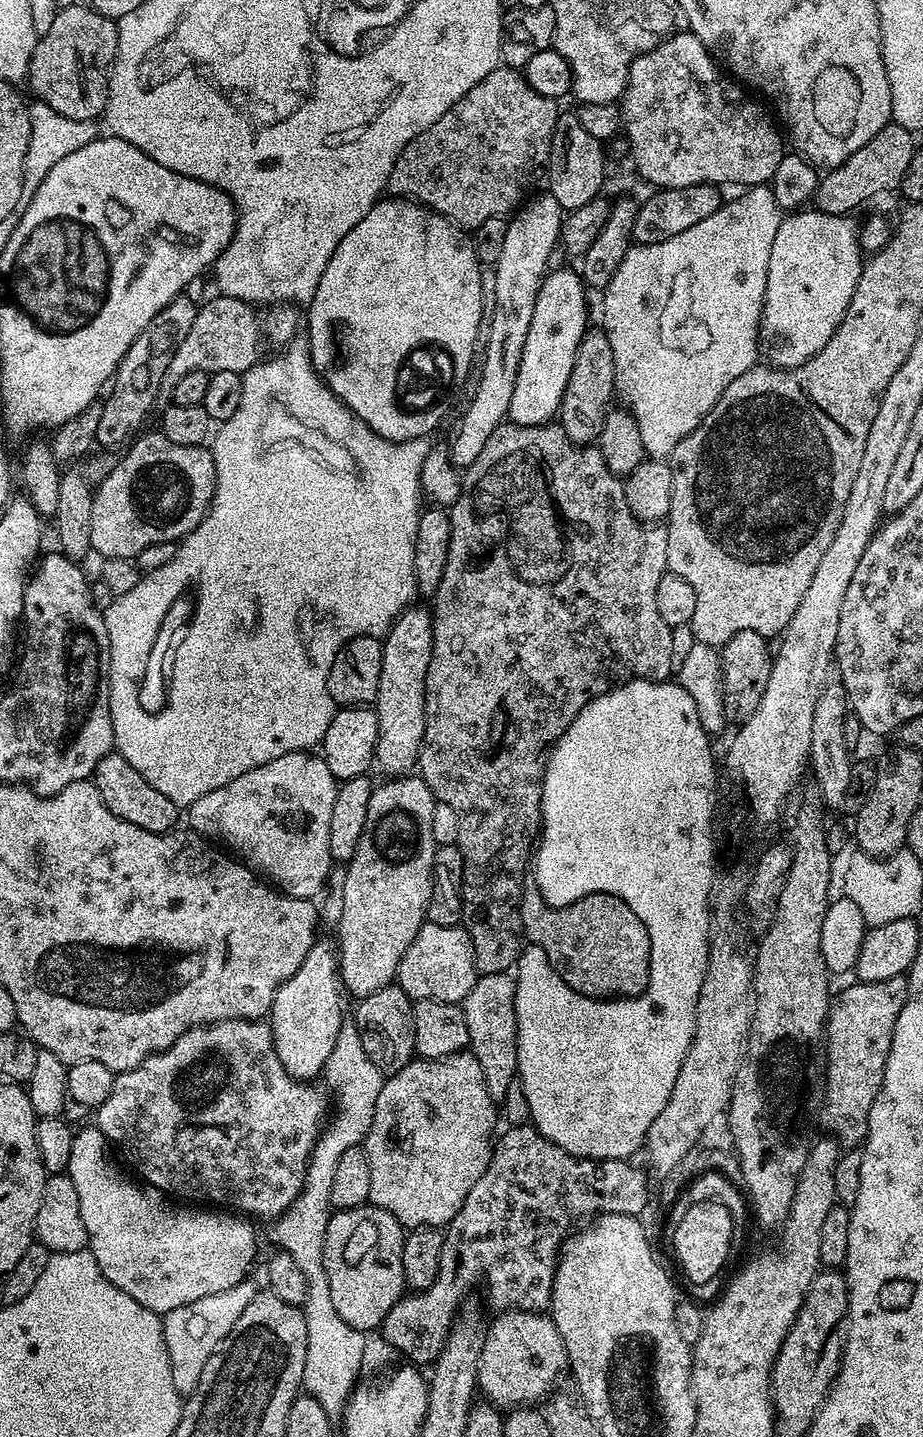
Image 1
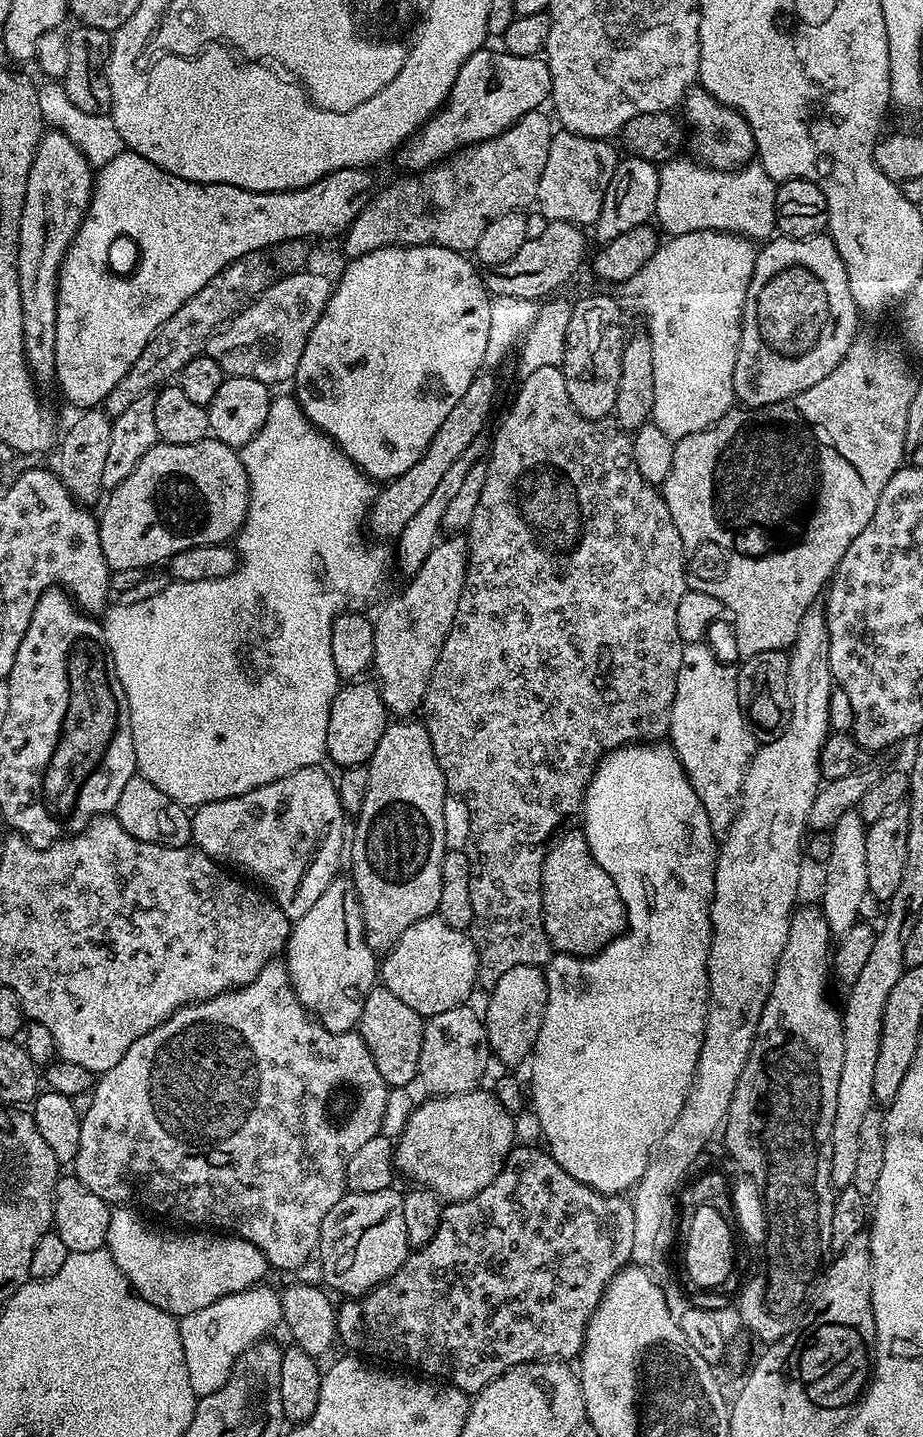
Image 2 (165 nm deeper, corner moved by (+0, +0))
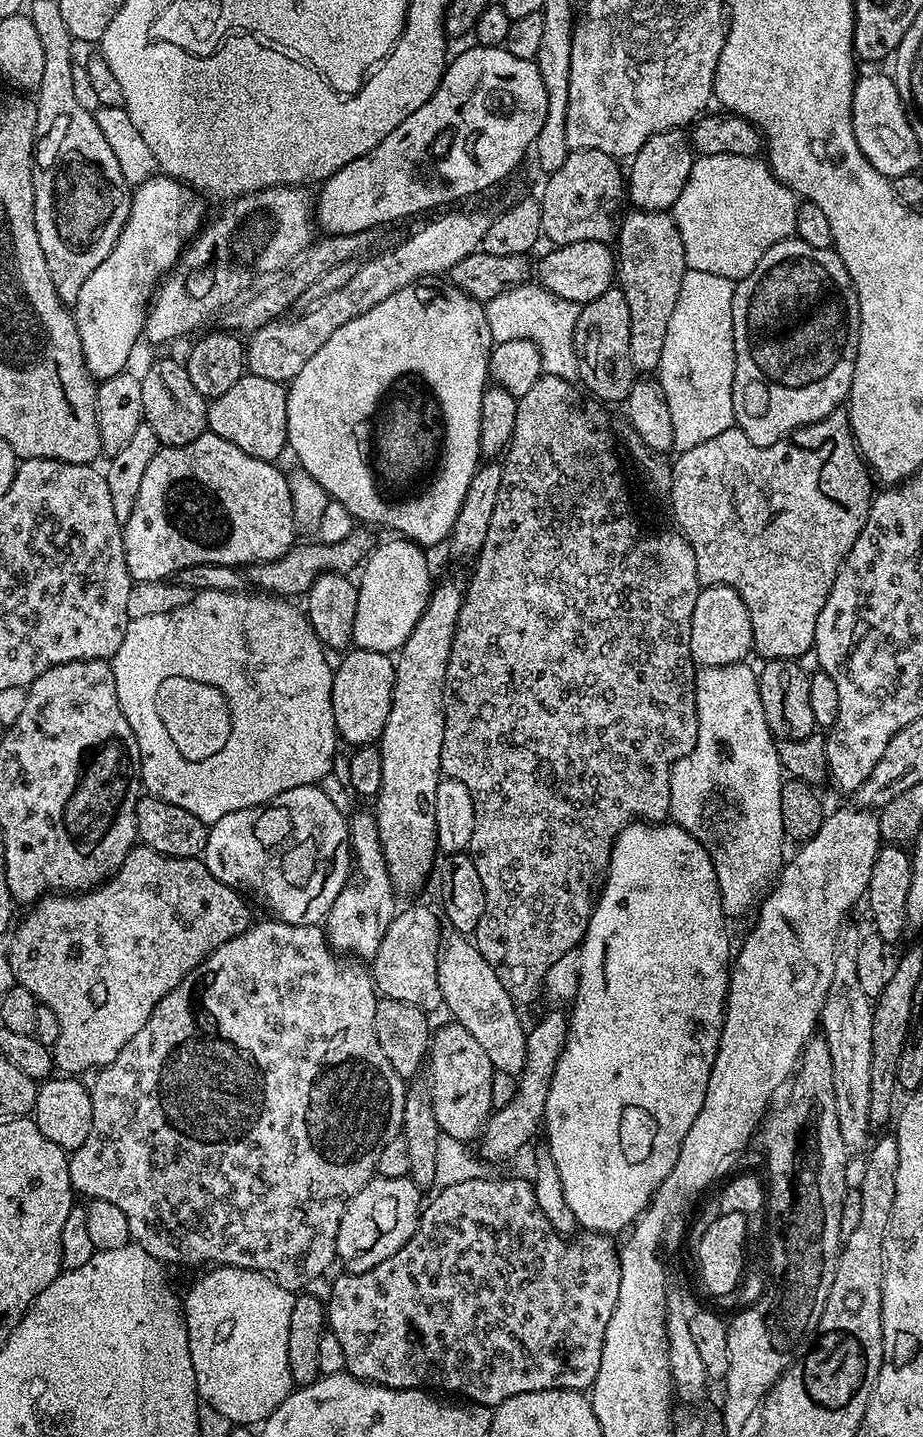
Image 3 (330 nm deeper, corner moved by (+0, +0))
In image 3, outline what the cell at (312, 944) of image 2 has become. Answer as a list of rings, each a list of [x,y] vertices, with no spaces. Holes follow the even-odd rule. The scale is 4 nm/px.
[[[371,811],[356,812],[348,820],[348,839],[353,858],[348,885],[334,898],[322,927],[328,943],[337,953],[370,962],[376,956],[378,946],[398,911],[398,893],[392,887],[390,874],[386,870],[386,860],[378,838],[378,826]],[[349,952],[349,953],[348,953]],[[356,956],[361,956],[356,957]]]

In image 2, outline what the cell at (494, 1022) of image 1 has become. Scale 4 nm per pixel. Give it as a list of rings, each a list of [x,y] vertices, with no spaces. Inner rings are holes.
[[[516,966],[508,970],[489,991],[482,1019],[487,1030],[489,1051],[504,1064],[514,1066],[531,1055],[548,1001],[548,980],[539,966]]]

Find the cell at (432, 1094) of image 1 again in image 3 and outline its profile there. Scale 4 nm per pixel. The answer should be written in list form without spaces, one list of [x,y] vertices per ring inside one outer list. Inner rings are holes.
[[[548,1012],[536,1025],[527,1029],[528,1033],[528,1065],[520,1073],[517,1079],[517,1092],[506,1106],[495,1109],[485,1122],[478,1137],[480,1144],[479,1155],[485,1161],[504,1160],[511,1161],[522,1146],[533,1143],[532,1135],[542,1128],[544,1107],[546,1106],[546,1094],[548,1083],[552,1080],[554,1066],[564,1049],[564,1043],[568,1037],[568,1016],[560,1012]]]

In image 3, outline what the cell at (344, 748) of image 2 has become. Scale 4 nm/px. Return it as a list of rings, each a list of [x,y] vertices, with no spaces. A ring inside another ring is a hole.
[[[353,647],[343,653],[344,661],[335,665],[332,674],[332,709],[334,710],[334,726],[336,735],[351,746],[372,746],[379,741],[382,730],[386,726],[386,718],[390,718],[390,702],[394,694],[396,666],[393,657],[386,652],[362,650]]]

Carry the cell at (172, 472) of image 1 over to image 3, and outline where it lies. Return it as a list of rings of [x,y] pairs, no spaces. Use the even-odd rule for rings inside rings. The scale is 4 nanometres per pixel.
[[[206,431],[194,442],[177,448],[160,447],[150,458],[134,510],[124,525],[124,553],[126,566],[133,581],[167,580],[186,566],[202,566],[202,562],[221,564],[239,569],[249,564],[264,564],[282,558],[297,543],[298,525],[288,476],[276,469],[270,460],[250,458],[246,450],[238,450],[234,442],[218,438]]]

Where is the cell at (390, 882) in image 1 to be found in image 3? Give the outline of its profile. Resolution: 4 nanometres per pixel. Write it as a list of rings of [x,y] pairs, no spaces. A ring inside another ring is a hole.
[[[437,583],[432,589],[432,597],[428,600],[422,618],[418,618],[418,626],[414,626],[410,638],[406,638],[394,660],[396,681],[390,702],[390,718],[386,718],[386,726],[378,741],[382,754],[382,786],[380,793],[374,798],[374,815],[382,854],[386,860],[386,870],[390,874],[392,887],[400,894],[418,891],[427,882],[428,875],[431,872],[433,875],[434,865],[438,860],[432,803],[442,779],[440,759],[444,745],[444,679],[463,602],[464,592],[461,585],[459,588],[456,584]]]

